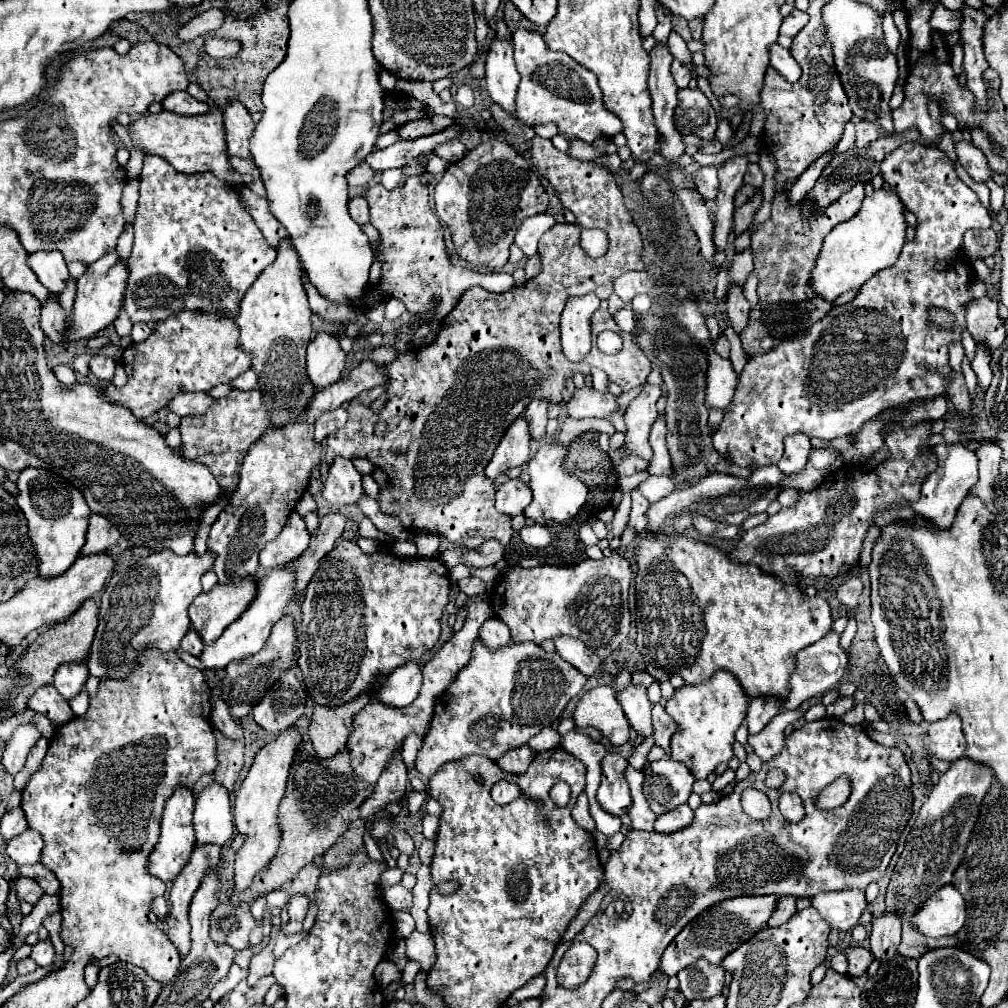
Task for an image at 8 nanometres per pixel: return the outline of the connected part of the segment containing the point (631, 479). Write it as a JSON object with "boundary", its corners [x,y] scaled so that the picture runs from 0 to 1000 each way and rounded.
{"boundary":[[[636,467],[627,472],[617,473],[614,475],[614,481],[618,488],[625,489],[629,484],[633,483],[636,478],[644,473],[642,468]]]}

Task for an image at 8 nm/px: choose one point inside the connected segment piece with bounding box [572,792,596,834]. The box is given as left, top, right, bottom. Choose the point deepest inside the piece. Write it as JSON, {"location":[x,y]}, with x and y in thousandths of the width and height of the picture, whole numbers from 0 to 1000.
{"location":[576,808]}

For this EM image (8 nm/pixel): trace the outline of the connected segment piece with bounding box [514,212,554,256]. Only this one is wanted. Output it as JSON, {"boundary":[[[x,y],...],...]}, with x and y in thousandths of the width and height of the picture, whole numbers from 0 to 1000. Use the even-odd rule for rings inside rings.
{"boundary":[[[546,210],[540,212],[532,212],[524,218],[520,218],[520,222],[514,226],[512,230],[512,238],[510,242],[522,252],[522,254],[530,254],[534,250],[534,238],[536,234],[550,224],[550,214]]]}

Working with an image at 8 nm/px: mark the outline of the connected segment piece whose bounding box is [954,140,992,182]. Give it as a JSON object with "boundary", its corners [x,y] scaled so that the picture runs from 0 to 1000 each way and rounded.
{"boundary":[[[958,139],[946,141],[946,145],[948,145],[950,161],[954,163],[954,167],[958,167],[958,171],[960,171],[968,181],[978,181],[978,179],[982,179],[984,169],[980,167],[978,157],[976,157],[976,153],[974,153],[972,147],[968,147],[964,141],[958,141]]]}

